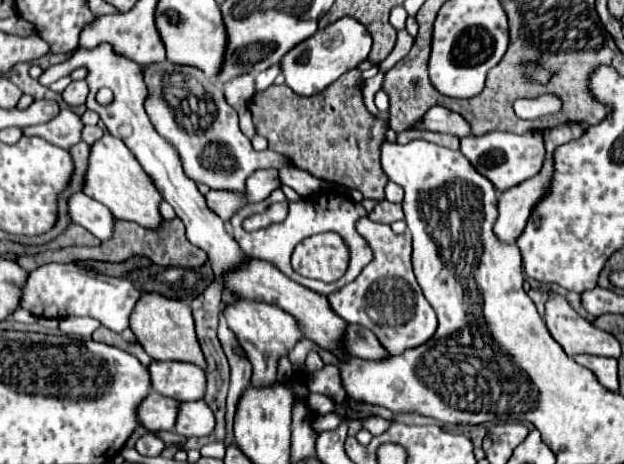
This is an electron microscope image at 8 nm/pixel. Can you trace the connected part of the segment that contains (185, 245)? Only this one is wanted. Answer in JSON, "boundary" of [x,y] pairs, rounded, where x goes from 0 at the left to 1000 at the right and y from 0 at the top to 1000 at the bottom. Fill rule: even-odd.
{"boundary":[[[288,470],[279,474],[263,474],[256,496],[231,496],[228,487],[218,487],[212,478],[202,474],[189,474],[186,478],[186,504],[183,513],[176,513],[173,522],[163,522],[157,534],[99,534],[93,543],[74,539],[67,547],[58,552],[32,552],[29,565],[32,573],[38,573],[45,586],[77,569],[77,565],[135,565],[135,560],[170,560],[170,565],[199,565],[212,552],[234,552],[240,556],[247,569],[253,573],[288,573],[288,578],[321,578],[330,569],[330,547],[327,539],[321,539],[317,530],[308,530],[298,513],[298,496],[295,496],[295,478]]]}

